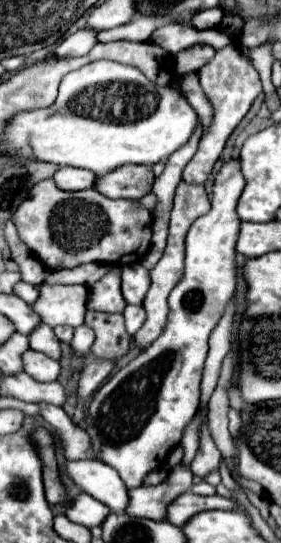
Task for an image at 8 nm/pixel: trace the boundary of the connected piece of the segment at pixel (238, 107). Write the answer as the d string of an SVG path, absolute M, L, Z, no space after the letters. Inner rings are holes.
M233 46L217 50L215 58L199 70L199 84L201 84L207 100L213 106L213 122L207 128L207 132L201 136L197 154L189 160L189 164L183 170L183 180L187 180L187 182L205 182L207 180L209 172L213 170L213 164L217 162L217 158L223 152L223 146L225 146L229 134L249 112L257 94L261 94L261 80L259 80L257 70Z

